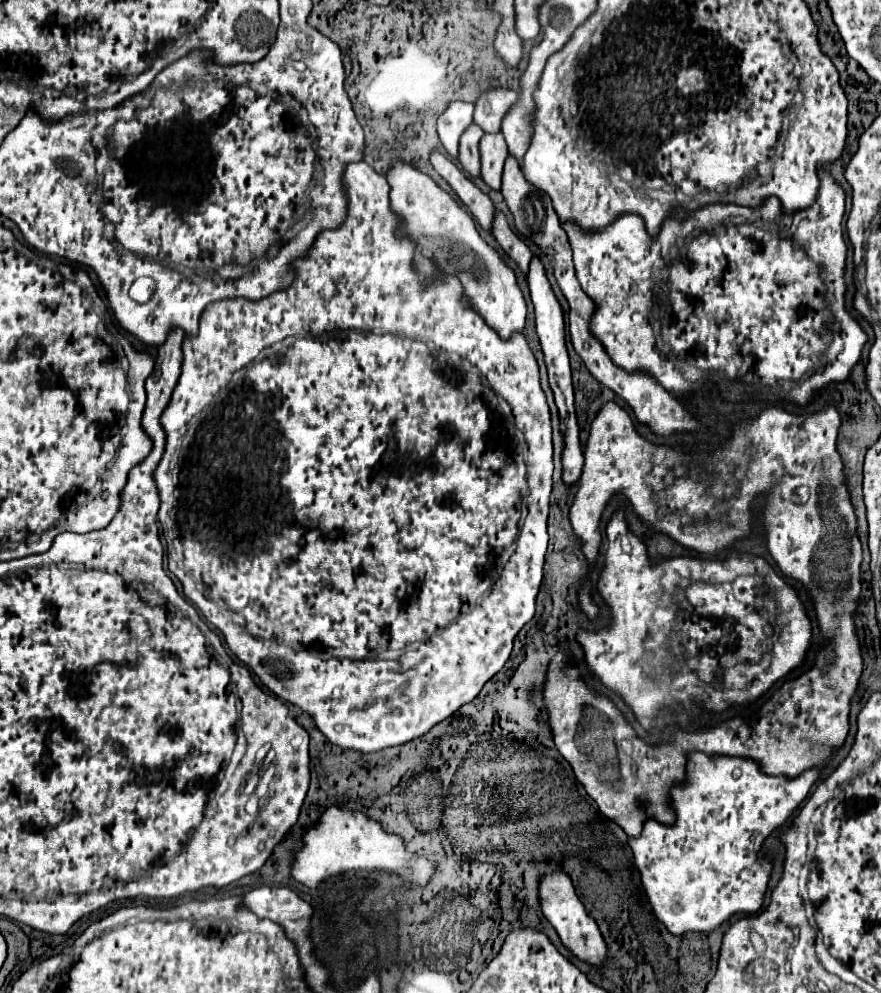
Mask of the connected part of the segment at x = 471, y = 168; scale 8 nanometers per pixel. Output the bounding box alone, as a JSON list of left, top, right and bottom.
[458,123,484,175]

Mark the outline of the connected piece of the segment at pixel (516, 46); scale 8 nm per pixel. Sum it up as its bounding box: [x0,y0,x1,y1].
[496,9,522,65]

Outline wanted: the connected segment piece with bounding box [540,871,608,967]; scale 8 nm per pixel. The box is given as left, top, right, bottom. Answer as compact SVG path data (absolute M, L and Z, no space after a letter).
M548 873L542 877L540 881L540 903L542 903L542 911L544 911L544 917L552 923L552 927L558 931L564 947L568 951L572 951L580 961L586 961L594 967L600 967L602 963L608 961L608 949L606 949L606 943L594 923L592 917L588 917L584 905L580 903L574 887L572 887L572 881L568 879L568 875L564 873Z

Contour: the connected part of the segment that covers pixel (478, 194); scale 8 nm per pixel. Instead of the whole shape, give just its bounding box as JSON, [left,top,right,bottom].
[430,149,494,231]

